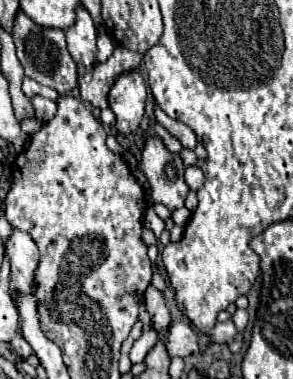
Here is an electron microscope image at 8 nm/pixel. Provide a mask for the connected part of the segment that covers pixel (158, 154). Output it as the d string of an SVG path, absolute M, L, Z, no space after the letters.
M152 136L146 142L140 168L150 182L154 202L164 204L170 212L184 206L188 194L188 186L184 182L184 164L178 154L166 150L158 136Z

